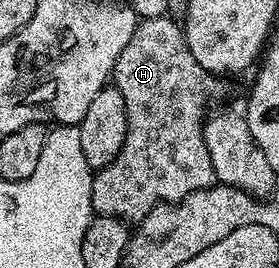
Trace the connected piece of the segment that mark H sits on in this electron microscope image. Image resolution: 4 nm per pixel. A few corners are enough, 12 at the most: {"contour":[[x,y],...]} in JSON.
{"contour":[[168,16],[113,68],[123,151],[94,214],[140,223],[217,181],[204,142],[225,93]]}

